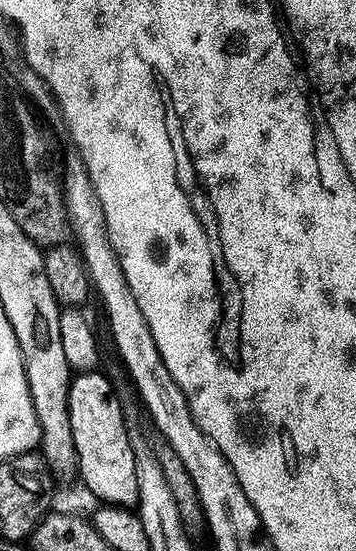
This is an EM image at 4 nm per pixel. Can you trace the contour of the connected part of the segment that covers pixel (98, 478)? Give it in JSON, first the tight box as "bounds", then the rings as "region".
{"bounds":[69,369,139,507],"region":[[[98,369],[84,370],[71,379],[69,388],[69,424],[73,432],[73,444],[79,457],[78,477],[82,485],[92,491],[100,503],[112,506],[134,507],[139,500],[134,453],[131,450],[129,424],[123,419],[123,406],[111,387],[111,382]]]}

